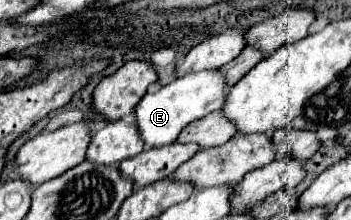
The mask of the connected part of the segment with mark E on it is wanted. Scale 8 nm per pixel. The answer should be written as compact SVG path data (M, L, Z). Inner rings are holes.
M202 71L202 73L178 77L172 83L164 85L162 89L154 93L146 93L142 101L136 105L136 125L144 141L144 149L154 149L154 147L164 147L174 143L178 133L188 123L218 111L222 107L222 99L226 91L228 87L220 71Z

